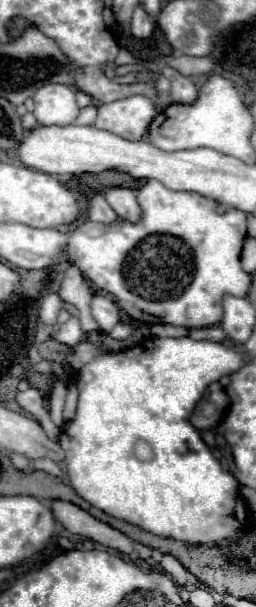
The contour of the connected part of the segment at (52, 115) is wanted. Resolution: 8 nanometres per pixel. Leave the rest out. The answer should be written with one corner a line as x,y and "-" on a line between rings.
47,84
41,86
35,96
35,118
41,126
69,126
79,116
79,106
75,102
75,86

